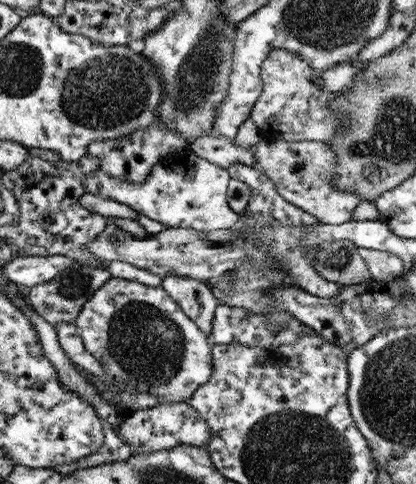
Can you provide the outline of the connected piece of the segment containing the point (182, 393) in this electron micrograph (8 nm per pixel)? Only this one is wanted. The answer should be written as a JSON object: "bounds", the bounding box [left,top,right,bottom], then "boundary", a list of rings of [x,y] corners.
{"bounds":[74,277,214,406],"boundary":[[[111,277],[105,285],[101,285],[99,289],[88,299],[81,307],[79,315],[76,317],[74,324],[80,327],[82,331],[82,340],[86,346],[86,350],[91,352],[91,355],[96,356],[105,368],[105,373],[109,377],[113,377],[114,381],[122,382],[129,389],[153,395],[158,399],[158,406],[164,404],[177,404],[188,402],[193,396],[205,386],[214,376],[214,358],[213,348],[207,342],[207,333],[203,333],[199,326],[182,310],[182,306],[161,286],[147,287],[137,281],[127,281],[118,277]]]}

